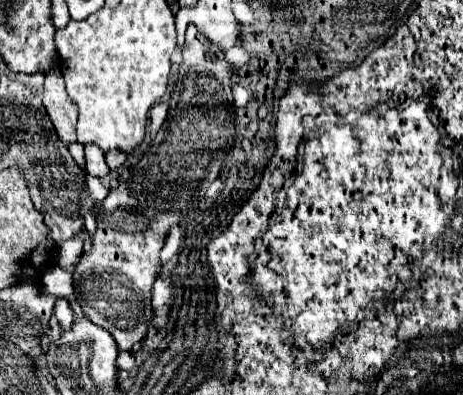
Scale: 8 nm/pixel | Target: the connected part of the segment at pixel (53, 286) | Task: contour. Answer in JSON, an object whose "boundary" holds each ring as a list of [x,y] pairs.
{"boundary":[[[53,266],[50,271],[48,270],[48,278],[43,278],[41,281],[42,286],[48,293],[56,297],[64,297],[70,301],[77,299],[74,292],[73,275],[60,266]]]}

